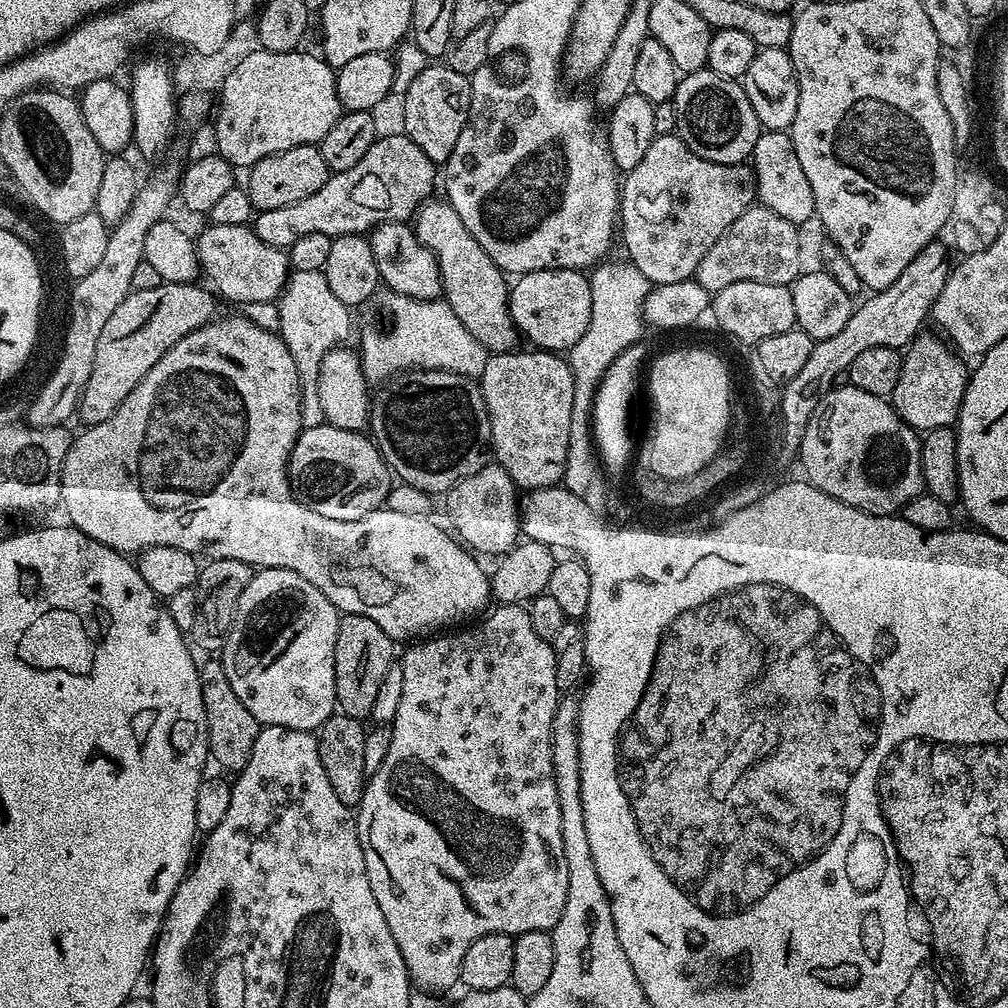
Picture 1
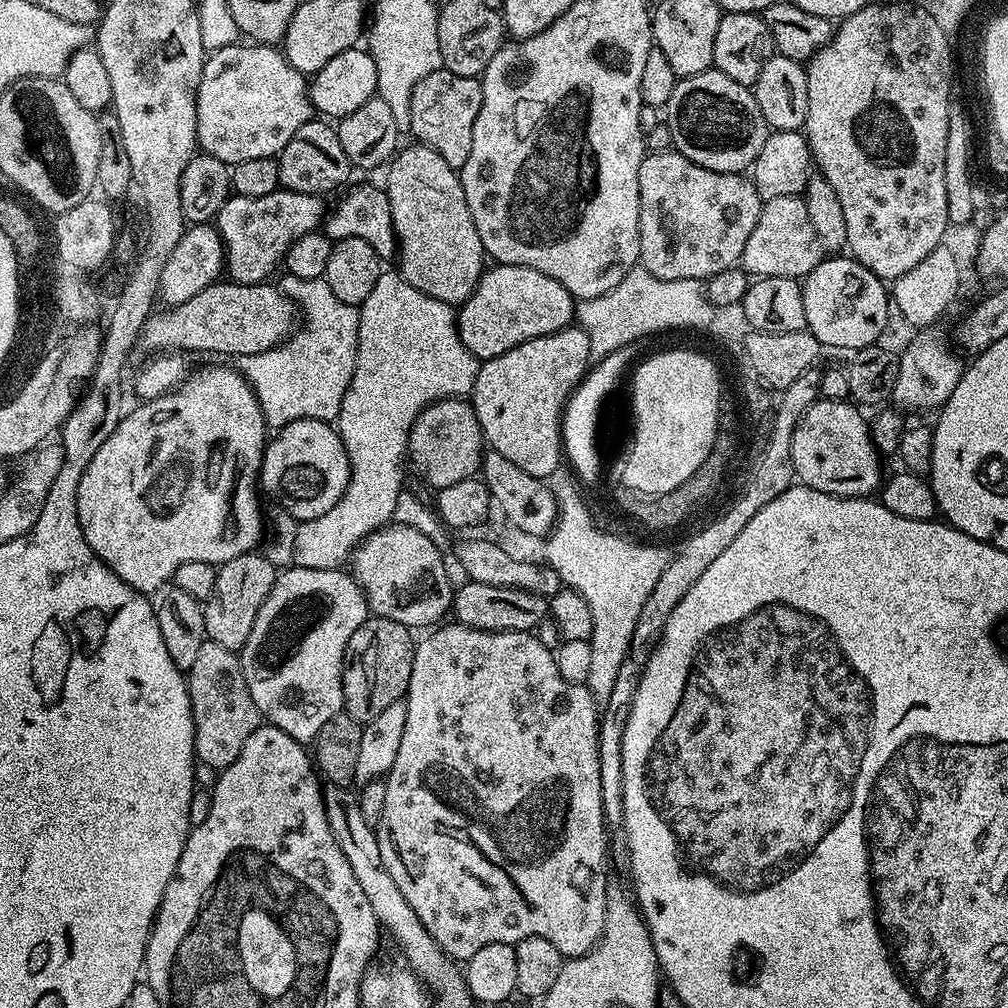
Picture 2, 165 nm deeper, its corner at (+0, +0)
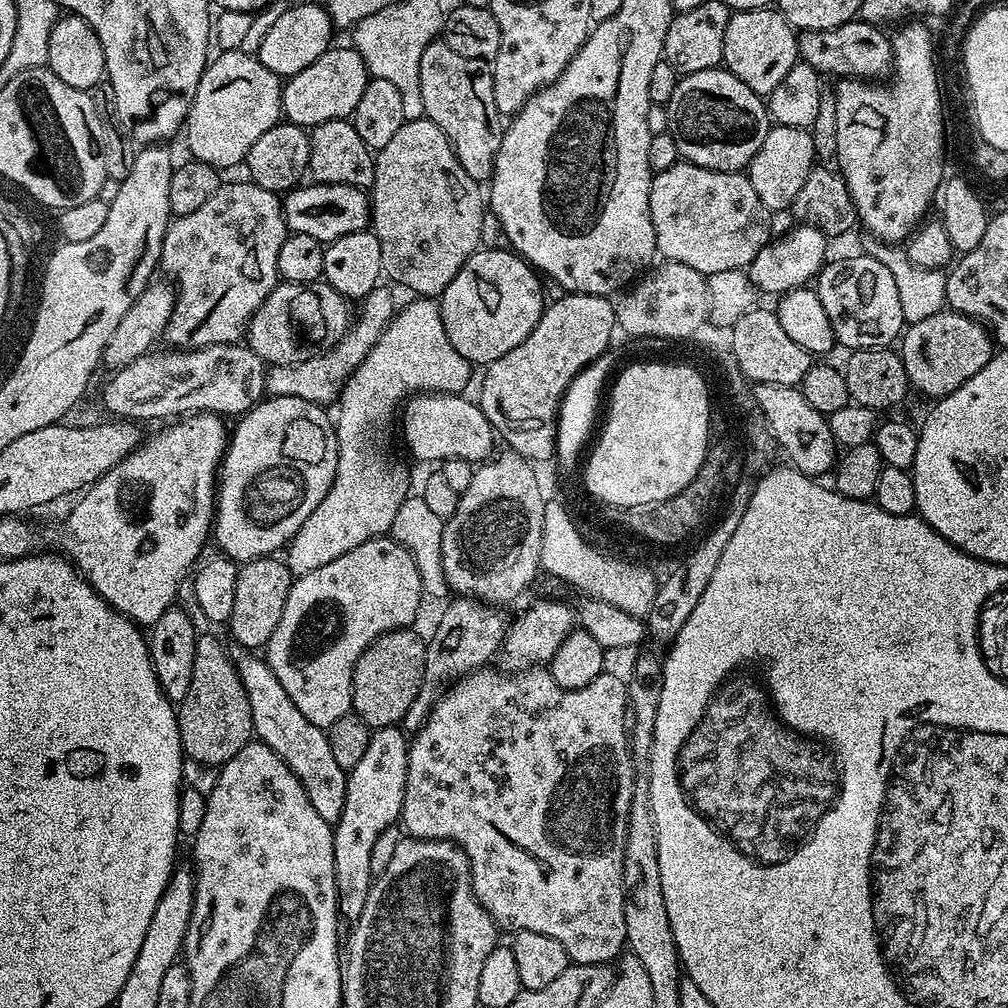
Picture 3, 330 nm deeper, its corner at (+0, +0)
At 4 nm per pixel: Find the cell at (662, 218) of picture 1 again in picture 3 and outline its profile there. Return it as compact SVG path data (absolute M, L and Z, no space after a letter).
M678 162L670 166L670 170L662 170L653 175L650 218L656 231L657 253L670 263L693 267L705 278L722 270L747 269L773 235L772 228L768 225L768 208L762 206L762 198L758 198L758 193L754 191L754 186L750 186L743 171L715 172L687 162Z

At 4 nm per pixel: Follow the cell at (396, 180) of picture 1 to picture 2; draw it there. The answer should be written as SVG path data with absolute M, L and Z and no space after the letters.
M277 190L266 194L262 198L249 198L249 196L238 196L235 194L229 195L228 201L222 206L222 210L218 210L216 219L214 221L214 227L219 232L222 242L224 243L224 259L226 261L226 276L229 281L233 284L263 284L269 279L268 276L277 267L281 267L284 255L290 250L290 246L294 242L298 242L298 238L302 238L302 234L310 234L311 232L317 231L323 225L326 219L326 204L325 201L319 196L311 196L310 194L302 194L301 192L290 192L287 190Z

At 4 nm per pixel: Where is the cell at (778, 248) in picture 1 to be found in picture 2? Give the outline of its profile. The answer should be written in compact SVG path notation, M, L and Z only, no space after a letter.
M803 195L764 200L760 206L758 226L746 240L741 267L753 277L790 277L803 279L824 258L824 249L807 213Z

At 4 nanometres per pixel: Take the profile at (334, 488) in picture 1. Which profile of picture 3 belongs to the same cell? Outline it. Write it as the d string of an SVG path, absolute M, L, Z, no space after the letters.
M268 396L235 421L228 449L218 473L216 507L214 509L214 544L228 559L247 562L268 558L285 547L294 534L314 514L314 506L326 498L336 477L338 454L336 429L331 415L321 405L302 398Z

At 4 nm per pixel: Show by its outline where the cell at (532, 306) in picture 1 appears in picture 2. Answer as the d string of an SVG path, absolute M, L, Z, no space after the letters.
M496 264L483 273L468 300L459 305L456 329L466 350L483 362L527 340L554 334L569 327L573 320L574 297L562 282L554 282L554 278L526 266Z

